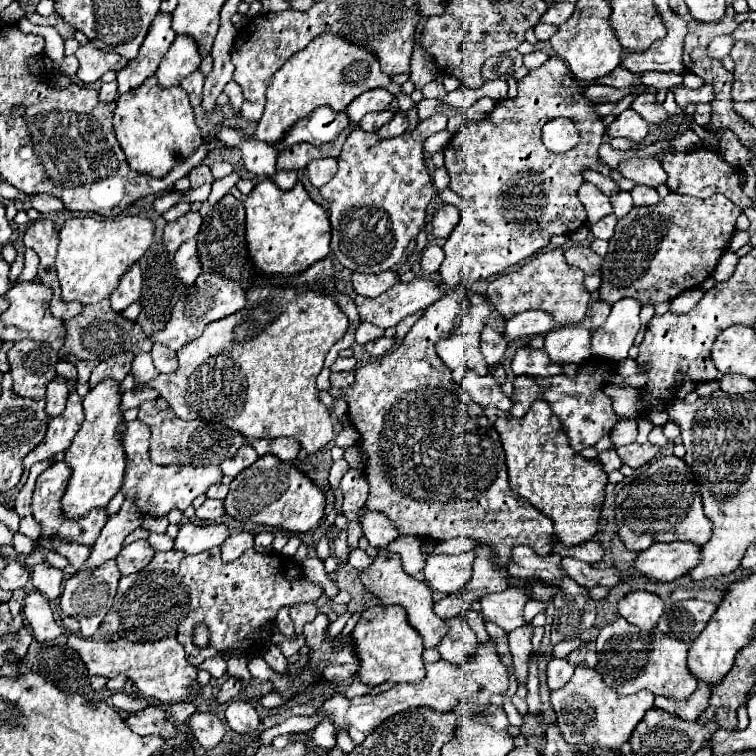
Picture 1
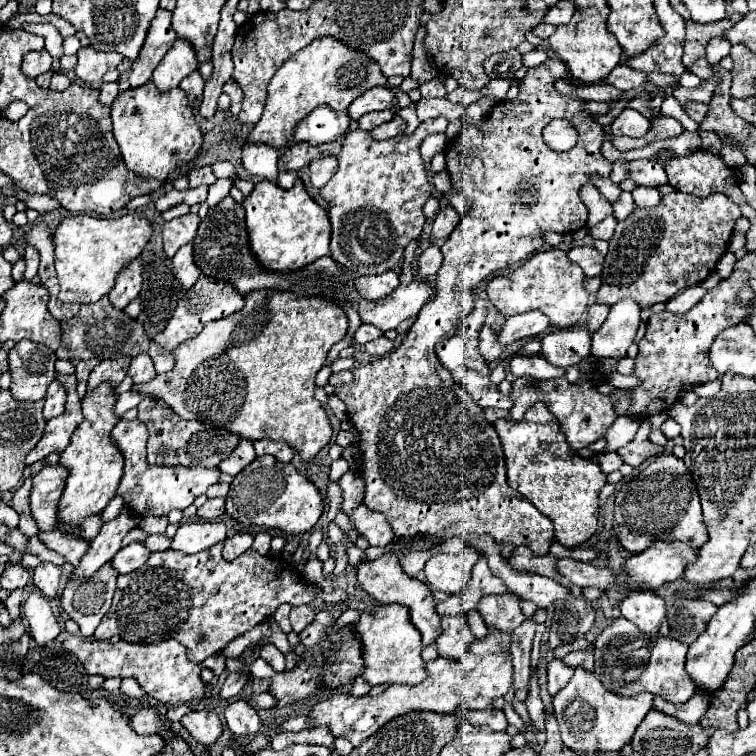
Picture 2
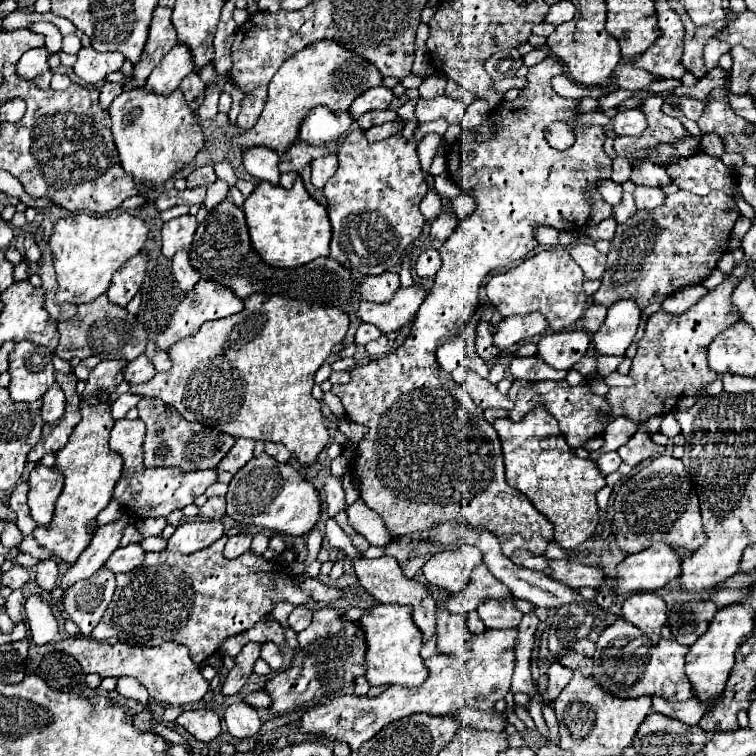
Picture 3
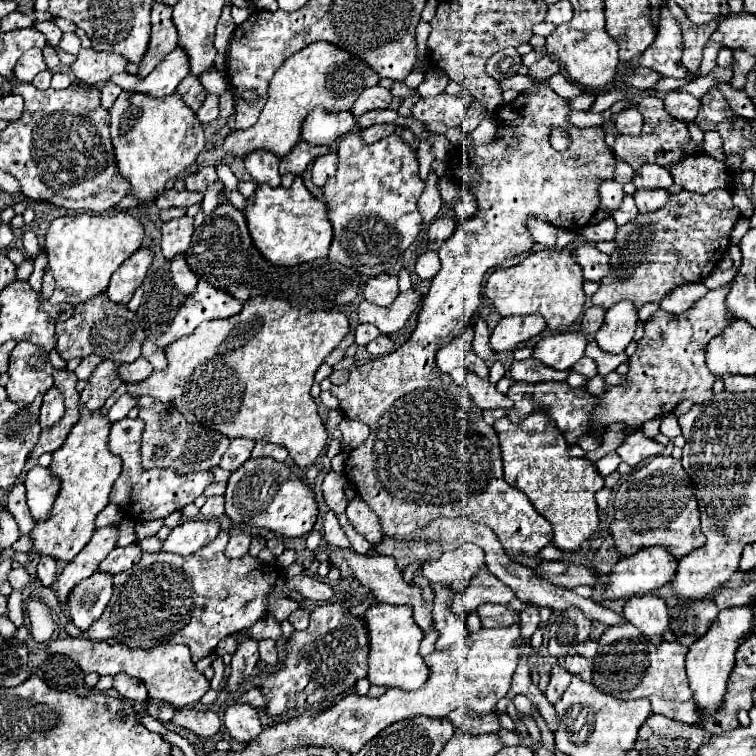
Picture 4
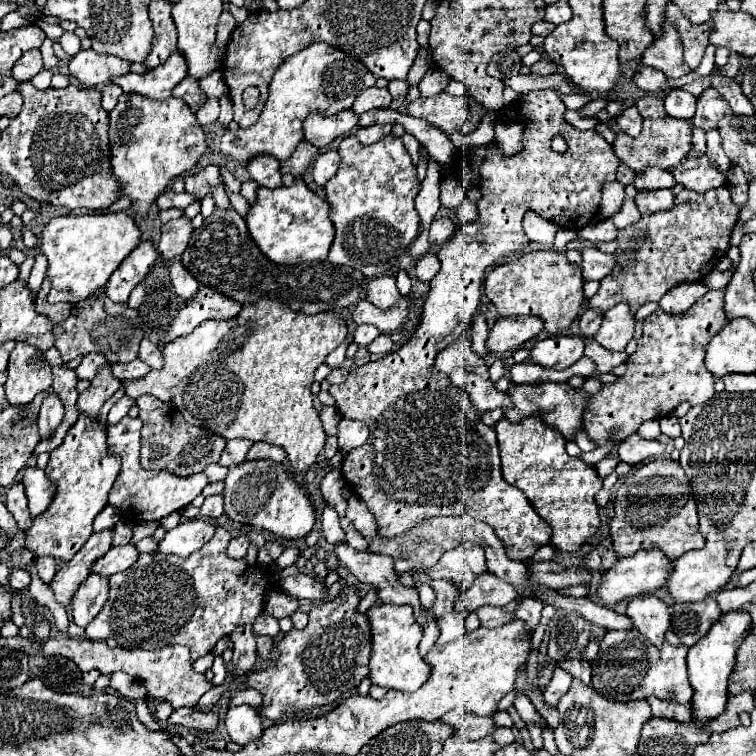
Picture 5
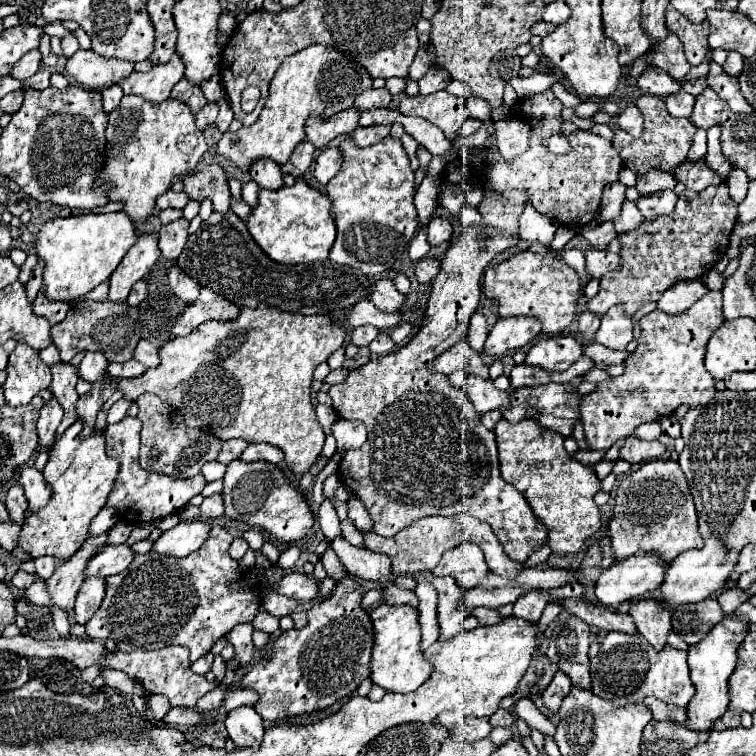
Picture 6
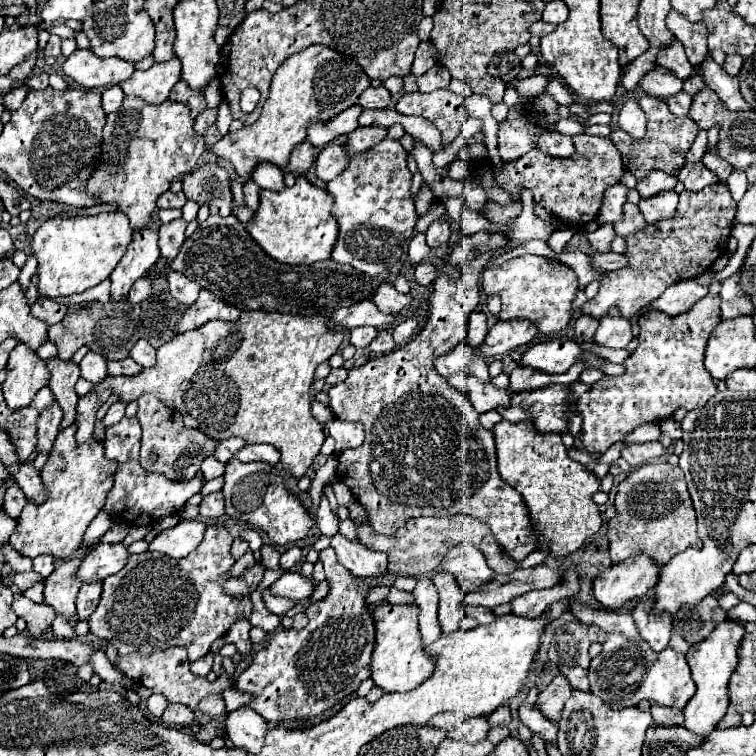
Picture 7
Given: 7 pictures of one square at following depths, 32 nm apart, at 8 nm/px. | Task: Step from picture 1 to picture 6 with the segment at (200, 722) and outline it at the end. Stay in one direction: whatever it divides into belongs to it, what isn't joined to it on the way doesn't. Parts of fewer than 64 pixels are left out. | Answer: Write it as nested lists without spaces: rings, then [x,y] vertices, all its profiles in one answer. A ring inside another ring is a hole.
[[[172,706],[168,710],[168,714],[164,716],[164,724],[168,726],[194,726],[200,722],[200,716],[196,710],[192,708],[180,708],[180,706]]]

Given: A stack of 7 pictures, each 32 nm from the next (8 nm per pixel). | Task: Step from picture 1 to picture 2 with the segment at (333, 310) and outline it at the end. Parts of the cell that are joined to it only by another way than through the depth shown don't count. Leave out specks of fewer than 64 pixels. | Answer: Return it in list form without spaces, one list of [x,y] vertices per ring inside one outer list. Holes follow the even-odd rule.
[[[258,290],[258,292],[250,292],[246,296],[246,304],[244,308],[238,312],[238,314],[232,314],[224,320],[216,320],[216,322],[208,322],[202,332],[198,336],[194,336],[192,340],[186,340],[184,344],[178,344],[172,354],[174,354],[174,360],[176,360],[176,368],[172,372],[166,372],[166,374],[158,374],[156,378],[152,378],[150,382],[146,384],[134,384],[132,386],[132,392],[144,392],[148,396],[154,396],[154,398],[160,398],[164,400],[180,418],[184,420],[204,420],[204,422],[210,422],[210,424],[216,424],[228,432],[234,432],[238,434],[240,438],[248,438],[248,440],[262,440],[262,438],[272,438],[272,440],[284,440],[290,444],[290,448],[304,460],[304,462],[310,462],[332,438],[332,428],[330,428],[330,422],[328,422],[328,416],[322,408],[322,404],[314,398],[314,376],[316,372],[322,368],[322,364],[326,362],[326,356],[330,352],[330,348],[340,342],[344,336],[346,336],[346,330],[348,330],[348,318],[344,314],[344,310],[328,300],[320,300],[320,298],[294,298],[290,292],[268,292],[266,290]]]

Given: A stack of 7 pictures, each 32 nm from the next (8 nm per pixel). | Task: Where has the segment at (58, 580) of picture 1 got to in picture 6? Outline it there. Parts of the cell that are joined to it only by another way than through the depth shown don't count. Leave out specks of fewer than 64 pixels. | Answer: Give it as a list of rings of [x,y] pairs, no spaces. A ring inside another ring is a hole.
[[[40,556],[40,558],[34,558],[34,566],[36,566],[36,574],[42,580],[48,580],[56,568],[56,560],[52,556]]]

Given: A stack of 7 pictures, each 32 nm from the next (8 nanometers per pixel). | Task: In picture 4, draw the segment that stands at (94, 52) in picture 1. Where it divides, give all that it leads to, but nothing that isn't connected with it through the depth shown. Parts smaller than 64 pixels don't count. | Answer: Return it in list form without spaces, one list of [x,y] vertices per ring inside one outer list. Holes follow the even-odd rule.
[[[82,48],[76,56],[76,62],[70,64],[70,70],[82,84],[96,86],[96,84],[108,82],[110,76],[114,76],[114,74],[126,72],[126,64],[128,64],[128,60],[124,60],[120,54]]]

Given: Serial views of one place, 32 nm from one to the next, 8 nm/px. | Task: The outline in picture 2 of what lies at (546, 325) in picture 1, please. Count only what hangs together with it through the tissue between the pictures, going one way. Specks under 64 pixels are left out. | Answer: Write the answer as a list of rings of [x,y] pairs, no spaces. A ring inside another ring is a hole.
[[[526,312],[526,314],[516,314],[516,316],[510,316],[500,334],[498,334],[498,340],[502,346],[508,346],[508,344],[514,344],[522,338],[534,338],[534,336],[540,336],[544,334],[546,330],[550,328],[550,320],[542,314],[542,312]]]

